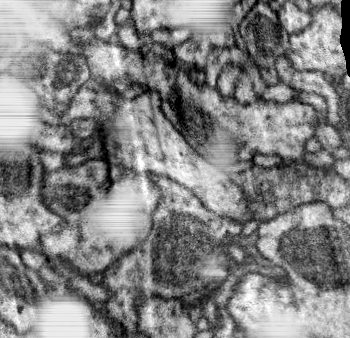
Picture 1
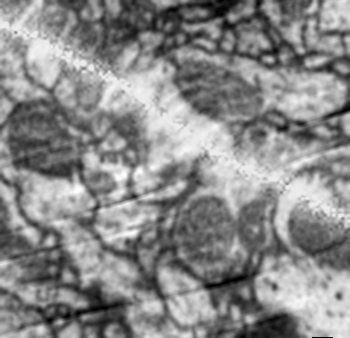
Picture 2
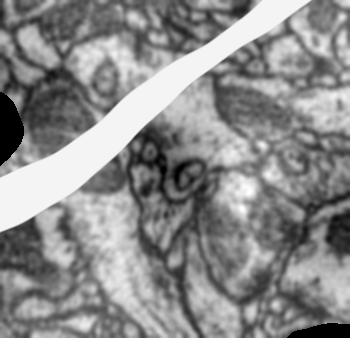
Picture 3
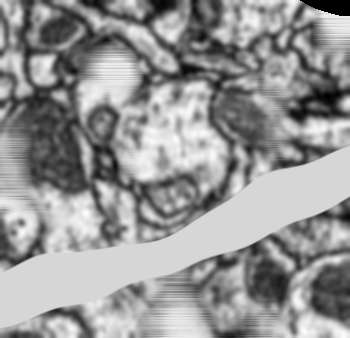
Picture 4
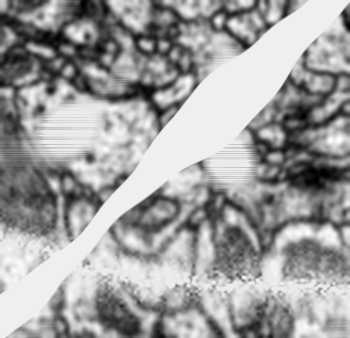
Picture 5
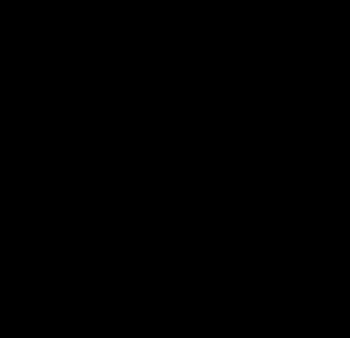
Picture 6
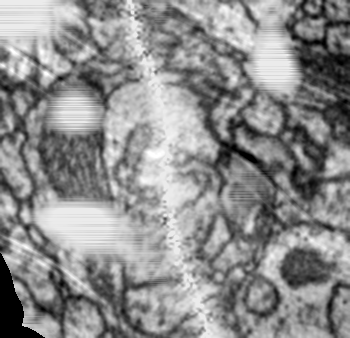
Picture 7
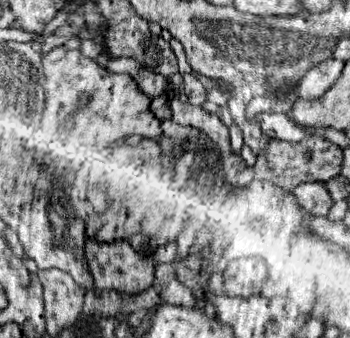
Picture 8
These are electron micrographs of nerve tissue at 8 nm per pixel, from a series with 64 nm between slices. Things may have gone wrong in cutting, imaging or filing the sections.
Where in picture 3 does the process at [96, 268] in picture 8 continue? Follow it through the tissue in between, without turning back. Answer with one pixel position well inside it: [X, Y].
[215, 319]

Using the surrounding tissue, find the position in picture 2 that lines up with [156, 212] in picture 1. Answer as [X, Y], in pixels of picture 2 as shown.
[178, 199]

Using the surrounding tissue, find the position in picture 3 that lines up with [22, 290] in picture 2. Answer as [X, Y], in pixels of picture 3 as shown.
[67, 320]

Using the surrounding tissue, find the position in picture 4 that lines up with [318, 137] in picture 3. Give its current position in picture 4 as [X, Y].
[306, 156]

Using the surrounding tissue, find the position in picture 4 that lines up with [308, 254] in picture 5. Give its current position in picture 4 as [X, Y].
[343, 274]

